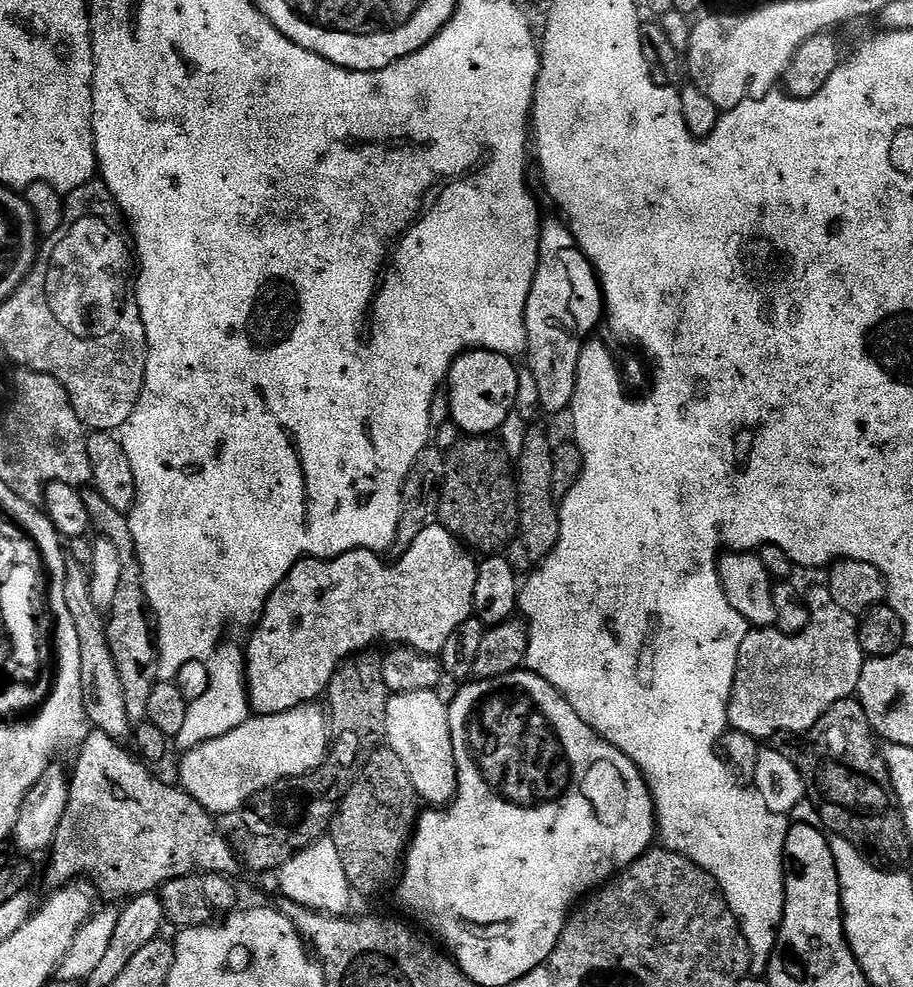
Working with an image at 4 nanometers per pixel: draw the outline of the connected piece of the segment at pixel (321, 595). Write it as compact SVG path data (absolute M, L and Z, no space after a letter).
M438 522L429 523L420 531L418 538L414 538L414 542L397 559L400 560L397 564L384 564L383 558L378 555L375 551L359 548L353 552L349 551L341 556L336 556L333 560L317 560L315 558L299 560L286 574L286 578L282 578L280 585L268 595L268 601L264 603L264 611L259 617L258 623L251 629L253 632L252 637L248 640L248 648L246 644L248 702L251 711L255 715L273 716L274 714L282 714L295 708L301 708L304 704L319 701L327 693L328 683L333 674L336 673L336 669L345 660L371 649L368 647L379 636L385 640L385 645L407 646L413 648L415 652L423 652L426 656L436 656L442 650L442 646L446 646L447 640L450 639L450 634L454 634L454 630L458 630L458 626L473 615L472 599L474 598L474 578L476 577L477 561L474 559L473 553Z

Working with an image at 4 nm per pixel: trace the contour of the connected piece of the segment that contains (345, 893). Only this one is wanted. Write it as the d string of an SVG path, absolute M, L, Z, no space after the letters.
M325 834L315 840L310 846L306 846L298 854L294 854L278 870L280 873L279 895L285 900L294 902L298 906L308 908L312 912L321 912L323 916L344 918L349 915L354 901L354 893L348 884L346 870L342 870L342 858L338 858L338 846L334 846L331 835Z

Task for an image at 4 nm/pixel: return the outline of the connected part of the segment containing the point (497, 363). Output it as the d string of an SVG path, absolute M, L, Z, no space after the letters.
M485 348L465 350L457 356L448 372L448 404L452 407L452 420L472 436L499 433L506 418L517 407L516 395L520 392L520 376L516 373L513 357L503 356Z

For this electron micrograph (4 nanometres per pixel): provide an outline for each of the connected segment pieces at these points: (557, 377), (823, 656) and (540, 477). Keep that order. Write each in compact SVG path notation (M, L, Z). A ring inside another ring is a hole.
M563 219L540 221L540 245L538 246L538 270L530 286L530 298L526 302L526 338L528 339L528 372L536 387L536 400L548 412L567 413L572 406L574 390L578 382L578 358L586 341L593 335L596 324L592 320L580 320L577 316L584 313L596 316L605 311L604 298L596 269L578 246L574 234Z
M827 586L820 588L807 589L806 599L808 602L808 613L810 614L810 622L800 632L781 632L779 628L773 626L770 628L753 627L751 630L745 631L742 638L742 646L738 650L738 666L736 667L736 677L734 678L734 686L732 693L728 699L728 728L734 732L742 734L750 734L758 742L764 742L767 736L779 737L781 734L799 734L810 730L810 726L814 726L814 722L818 722L818 718L822 718L822 714L826 714L826 710L830 710L830 706L834 706L834 702L846 700L856 696L856 687L860 681L862 674L862 666L866 659L862 646L860 645L860 626L855 615L842 610L838 603L834 602L831 590Z
M536 426L529 427L526 442L514 464L516 493L518 494L518 526L520 527L518 538L524 543L526 550L530 550L530 558L533 562L545 560L554 550L554 546L560 537L560 510L558 501L551 494L553 489L553 447L553 441L548 441L548 436L542 429L536 428Z

